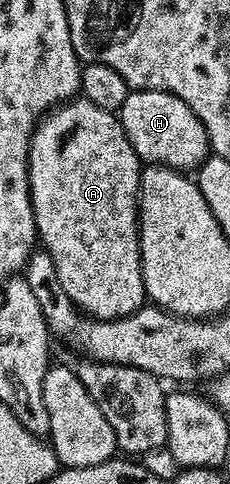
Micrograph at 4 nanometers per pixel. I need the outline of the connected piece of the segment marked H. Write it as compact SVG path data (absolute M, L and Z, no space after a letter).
M133 89L118 110L126 139L145 166L165 165L168 169L195 171L209 156L208 136L194 111L172 93L157 89Z

